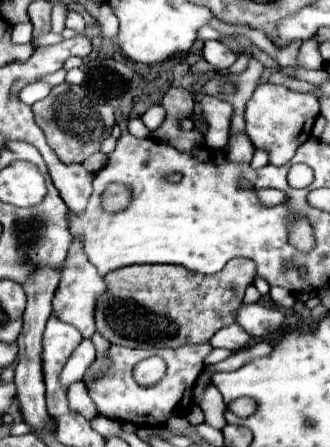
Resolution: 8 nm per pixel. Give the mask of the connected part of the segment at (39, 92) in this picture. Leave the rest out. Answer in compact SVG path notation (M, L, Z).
M32 83L24 87L18 94L18 97L22 102L33 105L37 101L46 98L49 95L51 88L52 87L47 83Z

